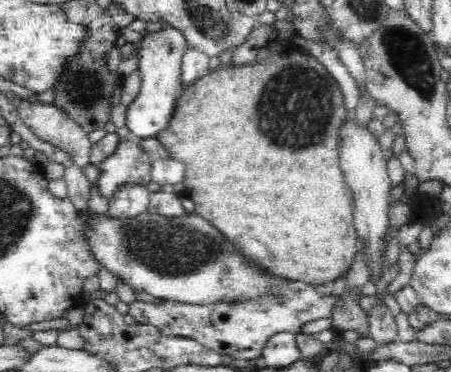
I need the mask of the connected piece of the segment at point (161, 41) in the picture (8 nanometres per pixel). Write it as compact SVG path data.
M171 25L150 32L140 43L138 70L141 86L138 95L126 110L126 126L137 140L153 138L169 124L183 92L182 56L189 48L185 35Z

